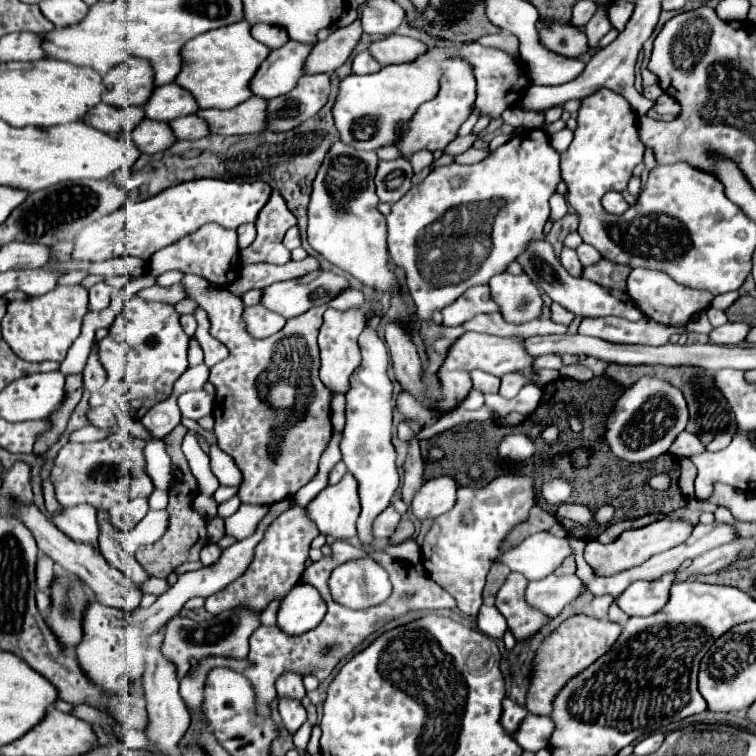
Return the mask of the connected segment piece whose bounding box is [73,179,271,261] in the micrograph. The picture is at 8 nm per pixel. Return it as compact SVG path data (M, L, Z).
M195 179L179 183L151 199L125 205L119 211L87 225L75 239L73 259L105 261L129 255L147 261L155 251L179 241L205 223L219 223L225 229L237 229L243 223L253 223L263 205L269 201L269 195L271 187L263 181L235 183L223 179Z

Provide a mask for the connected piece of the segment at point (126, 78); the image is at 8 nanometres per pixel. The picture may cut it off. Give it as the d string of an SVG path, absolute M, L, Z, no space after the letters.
M127 57L119 65L115 65L105 77L105 93L103 103L127 107L127 105L145 105L151 97L153 83L153 67L147 59Z

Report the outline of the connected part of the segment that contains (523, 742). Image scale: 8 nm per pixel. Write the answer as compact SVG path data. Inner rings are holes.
M529 715L529 717L525 717L525 721L521 723L519 731L513 737L515 737L515 741L519 741L519 745L525 751L537 753L539 749L549 745L553 731L555 731L555 723L551 717Z

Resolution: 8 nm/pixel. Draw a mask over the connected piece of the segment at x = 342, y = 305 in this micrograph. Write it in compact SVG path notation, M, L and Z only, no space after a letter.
M347 289L347 293L343 293L343 297L332 299L328 306L339 311L349 311L349 309L357 309L357 307L365 307L365 295L357 289Z

